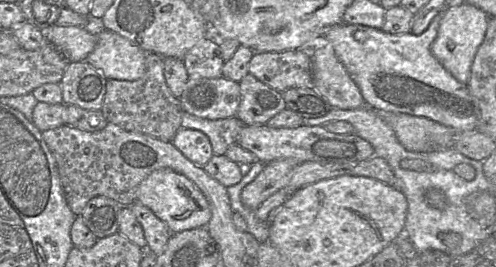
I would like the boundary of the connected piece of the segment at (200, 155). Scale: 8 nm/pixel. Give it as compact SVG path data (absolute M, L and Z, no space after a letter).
M181 127L172 144L190 161L204 167L213 156L209 138L201 131Z

